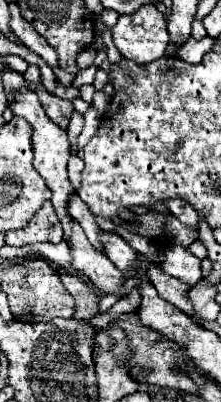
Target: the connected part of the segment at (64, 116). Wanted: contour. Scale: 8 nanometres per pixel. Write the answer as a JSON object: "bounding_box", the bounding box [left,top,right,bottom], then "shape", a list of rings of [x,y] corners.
{"bounding_box":[29,84,73,130],"shape":[[[29,84],[29,86],[31,86],[31,90],[35,90],[39,94],[39,100],[43,104],[49,120],[55,122],[57,126],[61,126],[63,130],[67,130],[71,114],[73,114],[73,104],[69,100],[63,100],[63,98],[49,94],[43,86],[33,86],[33,84]]]}

